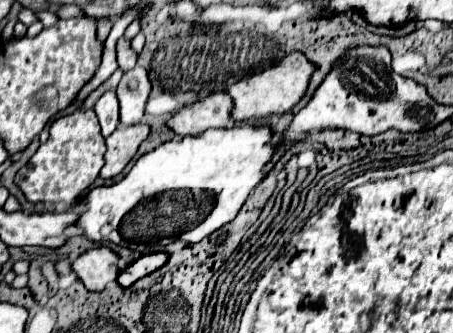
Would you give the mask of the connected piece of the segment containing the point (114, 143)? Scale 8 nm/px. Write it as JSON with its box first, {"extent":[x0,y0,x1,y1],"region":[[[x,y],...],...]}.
{"extent":[100,123,150,179],"region":[[[144,123],[130,125],[130,127],[118,125],[116,131],[106,139],[106,165],[102,167],[100,177],[112,179],[118,173],[122,173],[122,169],[134,157],[140,143],[148,137],[148,133],[150,127]]]}

